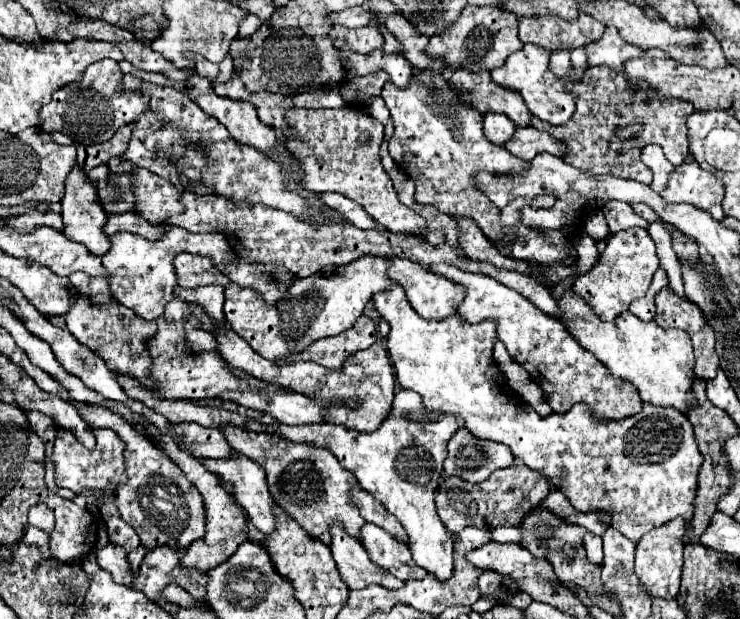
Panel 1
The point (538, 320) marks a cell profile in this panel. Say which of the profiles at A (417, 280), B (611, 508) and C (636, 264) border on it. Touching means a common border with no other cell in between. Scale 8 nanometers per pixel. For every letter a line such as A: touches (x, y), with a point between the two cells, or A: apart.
A: touches (453, 283)
B: touches (593, 414)
C: apart

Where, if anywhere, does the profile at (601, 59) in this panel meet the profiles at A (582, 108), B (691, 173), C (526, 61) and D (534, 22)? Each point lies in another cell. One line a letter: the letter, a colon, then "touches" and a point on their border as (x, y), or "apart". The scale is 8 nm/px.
A: touches (607, 67)
B: apart
C: touches (586, 56)
D: touches (596, 39)

